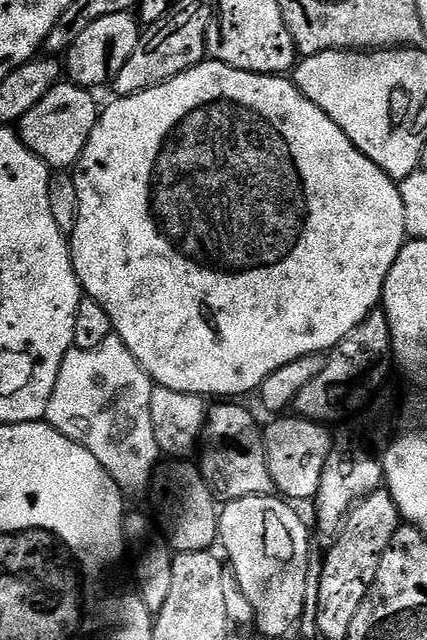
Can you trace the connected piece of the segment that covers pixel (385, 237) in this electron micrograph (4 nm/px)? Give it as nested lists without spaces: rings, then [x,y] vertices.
[[[205,59],[199,65],[169,79],[163,85],[155,85],[152,89],[143,89],[140,93],[120,97],[112,102],[108,109],[106,106],[100,112],[99,121],[93,127],[93,135],[89,135],[89,143],[85,143],[85,151],[79,156],[79,164],[73,169],[79,200],[79,214],[77,215],[77,227],[69,234],[71,258],[84,294],[92,297],[97,303],[101,303],[101,307],[105,307],[105,312],[109,314],[111,320],[114,336],[121,338],[125,347],[129,347],[133,359],[137,359],[137,363],[141,363],[141,367],[150,375],[155,385],[164,385],[173,391],[182,393],[198,393],[199,396],[208,399],[242,398],[239,397],[242,393],[251,393],[254,389],[262,390],[274,373],[291,365],[297,359],[310,353],[326,354],[328,351],[334,350],[335,345],[341,343],[341,339],[345,339],[363,323],[370,313],[376,312],[380,308],[385,279],[389,275],[393,263],[397,263],[397,255],[409,240],[405,223],[405,203],[401,203],[401,191],[396,178],[381,171],[381,167],[377,167],[377,163],[373,163],[373,159],[366,157],[351,142],[349,135],[345,135],[345,131],[341,131],[341,127],[337,127],[337,123],[333,123],[333,119],[329,119],[329,115],[325,115],[325,111],[321,111],[321,107],[317,107],[317,103],[310,101],[286,76],[250,73],[234,69],[220,61]]]

